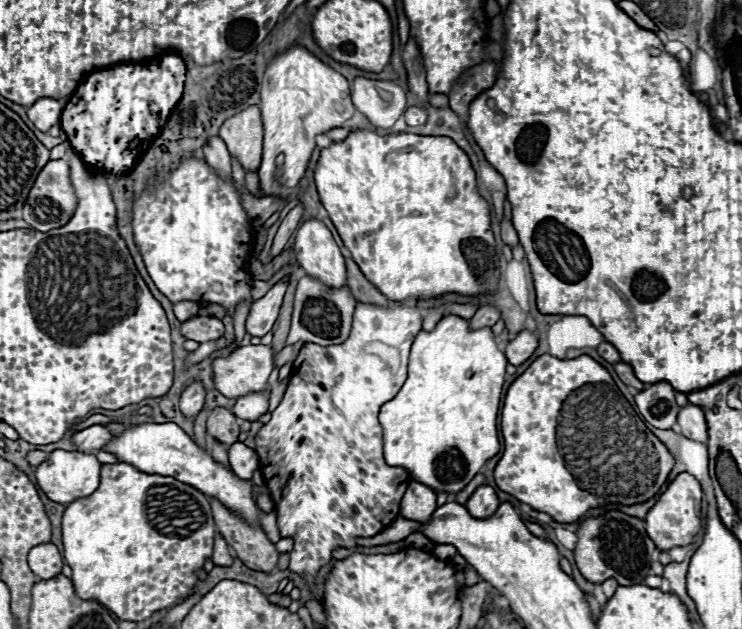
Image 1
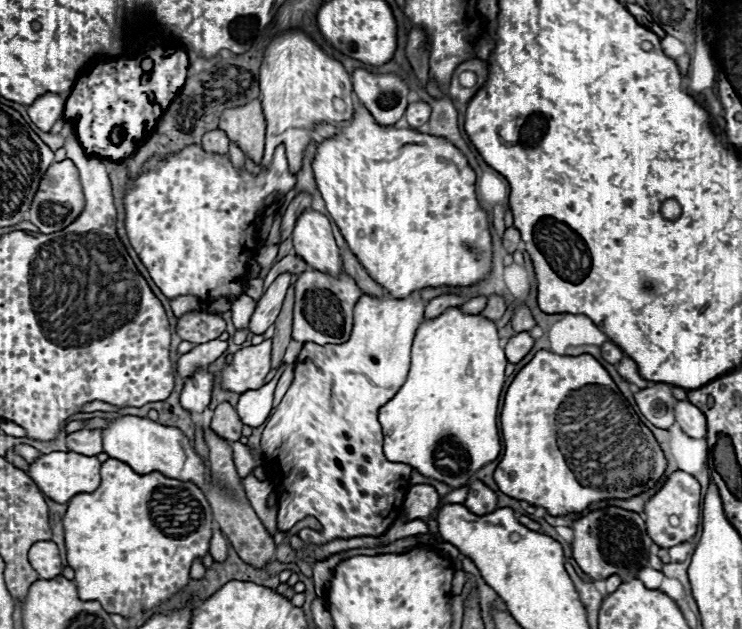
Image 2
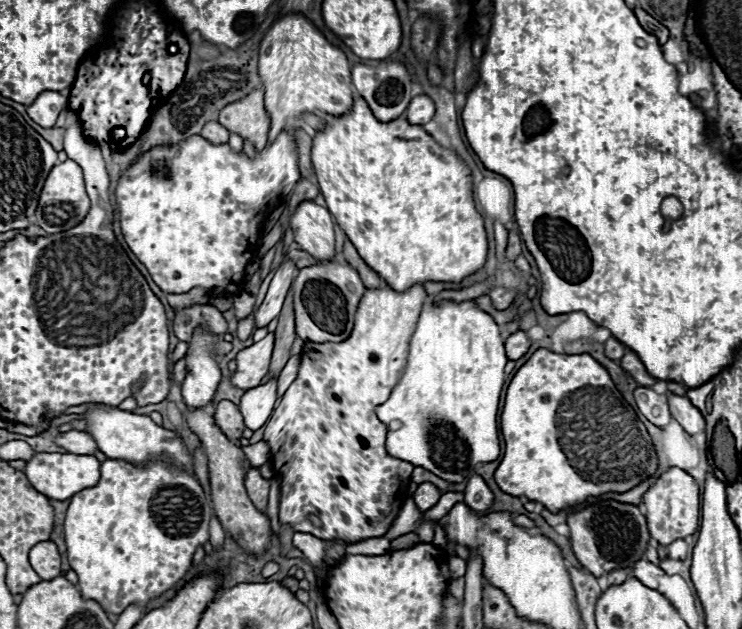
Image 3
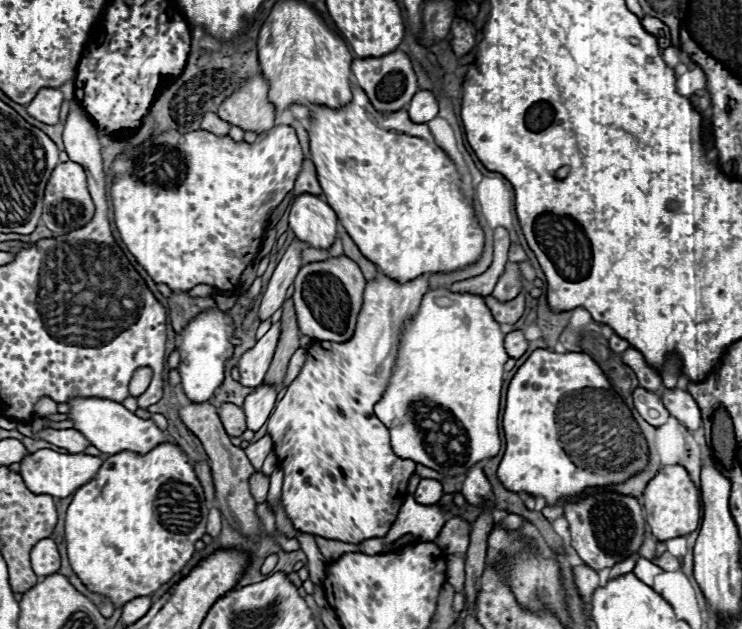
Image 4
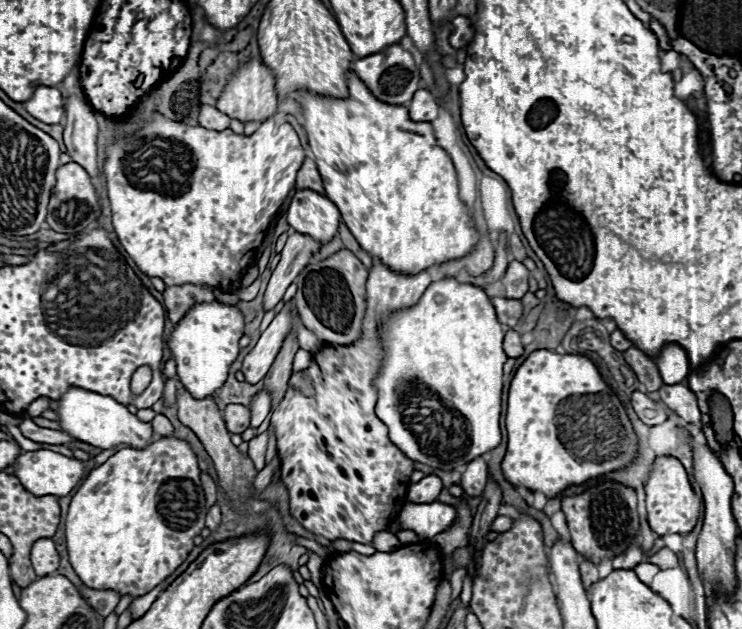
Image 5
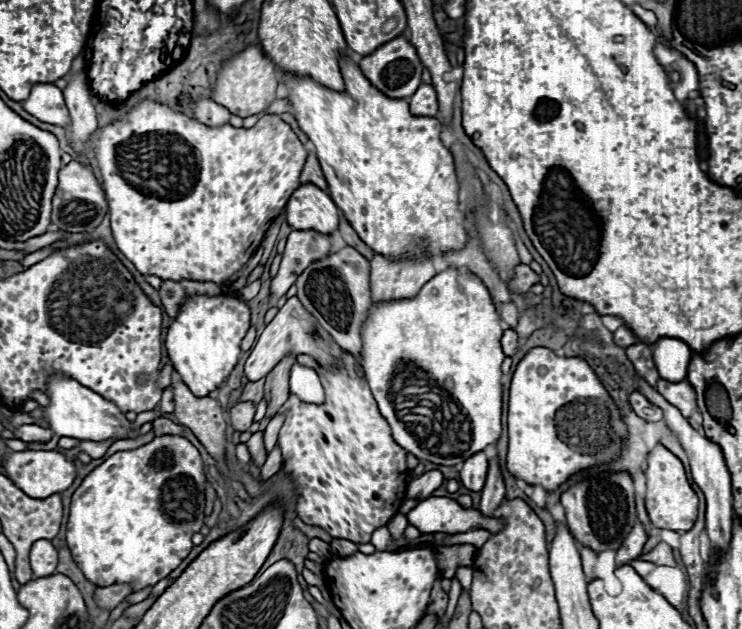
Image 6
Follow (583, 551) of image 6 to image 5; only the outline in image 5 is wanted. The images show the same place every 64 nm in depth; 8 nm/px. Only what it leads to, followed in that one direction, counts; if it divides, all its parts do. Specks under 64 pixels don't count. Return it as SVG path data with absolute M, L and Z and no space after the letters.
M584 560L580 564L580 578L582 578L582 586L584 590L588 590L592 584L596 584L600 578L598 578L598 568L594 564L590 564L588 560Z

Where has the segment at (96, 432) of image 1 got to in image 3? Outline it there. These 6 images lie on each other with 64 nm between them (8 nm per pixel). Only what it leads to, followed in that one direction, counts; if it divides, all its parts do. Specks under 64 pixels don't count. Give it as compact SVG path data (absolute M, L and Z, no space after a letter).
M70 430L70 432L58 434L54 438L54 442L58 446L66 448L68 452L74 452L74 454L88 454L88 456L92 456L94 452L98 452L96 440L88 432L80 432L80 430Z

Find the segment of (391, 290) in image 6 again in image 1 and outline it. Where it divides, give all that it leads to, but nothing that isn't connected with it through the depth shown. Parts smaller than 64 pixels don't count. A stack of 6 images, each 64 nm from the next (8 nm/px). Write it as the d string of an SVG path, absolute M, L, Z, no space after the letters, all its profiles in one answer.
M406 302L406 304L390 304L390 308L374 308L370 304L356 304L356 312L354 312L354 322L352 322L352 330L350 330L350 336L346 342L338 344L338 346L318 346L318 344L306 344L298 358L294 360L294 372L290 376L290 382L288 382L288 388L286 388L286 394L282 398L282 402L278 404L278 408L272 412L272 418L268 424L264 424L254 442L256 442L256 454L260 458L260 470L262 470L262 476L264 476L264 484L274 500L274 508L276 508L276 516L278 516L278 530L280 530L280 536L282 538L292 538L294 540L294 550L290 552L290 572L294 574L300 574L310 590L310 598L312 600L320 600L318 598L318 592L316 592L316 576L320 572L322 566L326 566L332 558L332 550L336 550L338 546L344 546L344 548L352 548L356 546L356 538L370 538L370 536L376 536L378 532L382 532L386 526L390 526L396 518L398 518L398 512L400 512L400 500L408 488L408 484L402 484L402 482L408 482L410 474L404 470L404 468L394 468L394 466L388 466L386 460L384 460L384 430L378 422L378 412L380 412L380 406L388 400L392 400L398 390L402 388L404 380L406 380L406 366L408 366L408 354L410 354L410 346L412 346L412 340L414 336L422 330L422 316L420 316L420 310Z

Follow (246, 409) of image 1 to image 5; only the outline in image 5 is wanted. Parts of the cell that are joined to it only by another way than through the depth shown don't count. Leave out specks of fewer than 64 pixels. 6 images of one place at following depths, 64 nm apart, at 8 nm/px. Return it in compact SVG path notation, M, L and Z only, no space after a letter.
M260 390L252 398L252 402L248 406L250 408L250 426L252 428L258 428L264 422L264 418L270 414L270 404L272 404L272 396L270 396L268 390Z

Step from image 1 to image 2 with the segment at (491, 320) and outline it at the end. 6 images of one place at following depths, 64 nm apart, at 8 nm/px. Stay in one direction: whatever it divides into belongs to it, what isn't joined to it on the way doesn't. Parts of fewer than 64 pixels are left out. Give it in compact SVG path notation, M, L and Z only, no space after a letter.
M490 296L490 298L488 298L488 304L486 304L486 308L480 312L480 316L484 316L486 320L492 320L492 322L496 322L496 320L500 320L500 318L502 318L504 310L506 310L506 304L504 304L504 300L502 300L500 296Z

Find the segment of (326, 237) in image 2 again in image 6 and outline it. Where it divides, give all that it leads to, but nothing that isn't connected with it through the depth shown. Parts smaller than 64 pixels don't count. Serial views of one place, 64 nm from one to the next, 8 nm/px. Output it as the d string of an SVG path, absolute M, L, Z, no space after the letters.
M312 184L300 186L286 204L286 220L294 230L334 234L338 230L338 208L332 198Z

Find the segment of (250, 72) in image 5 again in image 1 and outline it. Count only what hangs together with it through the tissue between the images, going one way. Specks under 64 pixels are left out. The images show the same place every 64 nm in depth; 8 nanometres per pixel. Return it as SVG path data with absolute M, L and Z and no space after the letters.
M258 106L246 108L238 112L238 116L226 120L226 124L222 124L220 128L220 138L226 142L230 156L242 164L244 172L254 172L260 166L260 158L262 158L262 120Z

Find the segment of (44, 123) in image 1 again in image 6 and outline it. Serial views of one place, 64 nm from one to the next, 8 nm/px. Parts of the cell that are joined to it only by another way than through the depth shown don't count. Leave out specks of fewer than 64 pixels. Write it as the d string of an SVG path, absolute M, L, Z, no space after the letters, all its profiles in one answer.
M36 84L28 96L28 100L22 102L24 110L38 120L54 126L64 126L68 128L70 116L68 108L62 98L62 90L56 88L54 84Z

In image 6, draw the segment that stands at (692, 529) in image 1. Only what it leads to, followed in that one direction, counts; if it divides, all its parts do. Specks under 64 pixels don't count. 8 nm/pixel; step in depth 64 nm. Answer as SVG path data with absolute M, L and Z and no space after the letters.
M658 446L650 452L648 468L644 474L646 474L646 510L654 528L688 532L696 522L699 499L686 478L682 462L670 450Z

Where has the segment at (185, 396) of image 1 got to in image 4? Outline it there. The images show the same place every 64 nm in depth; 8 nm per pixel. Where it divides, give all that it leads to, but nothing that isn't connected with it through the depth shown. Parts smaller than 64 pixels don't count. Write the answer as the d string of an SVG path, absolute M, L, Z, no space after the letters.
M210 310L210 312L200 312L178 336L178 348L180 348L180 376L182 376L182 386L184 394L188 396L190 402L206 402L214 396L216 388L224 380L224 362L232 356L234 344L230 342L234 338L234 326L232 318L228 312L222 310Z

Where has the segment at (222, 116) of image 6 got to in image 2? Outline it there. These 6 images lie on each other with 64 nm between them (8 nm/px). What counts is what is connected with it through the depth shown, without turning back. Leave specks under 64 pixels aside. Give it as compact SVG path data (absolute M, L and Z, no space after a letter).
M222 130L206 132L206 136L202 138L202 146L206 152L214 152L214 154L222 154L222 156L228 154L228 140Z

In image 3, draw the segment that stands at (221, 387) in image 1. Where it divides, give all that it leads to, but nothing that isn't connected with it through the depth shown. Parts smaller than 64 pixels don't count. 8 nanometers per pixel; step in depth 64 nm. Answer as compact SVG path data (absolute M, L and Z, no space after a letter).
M268 334L258 344L252 344L236 354L236 372L230 374L230 382L234 388L250 390L262 384L262 378L268 374L272 346L274 334Z

